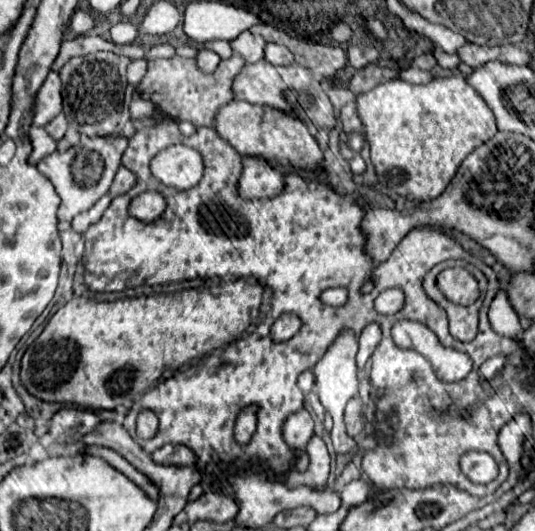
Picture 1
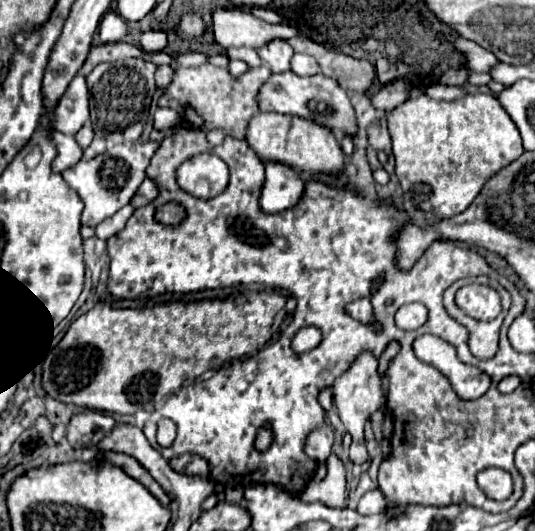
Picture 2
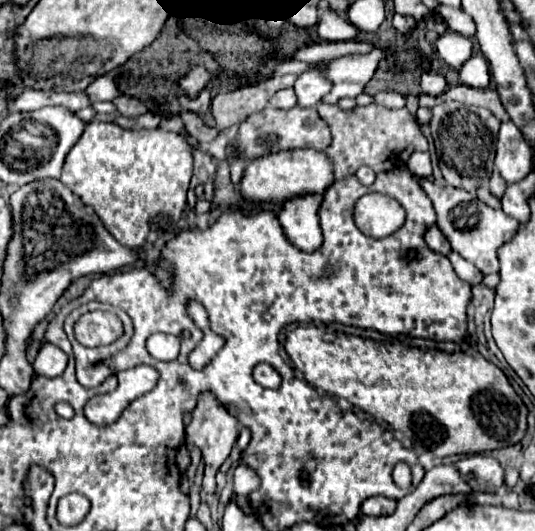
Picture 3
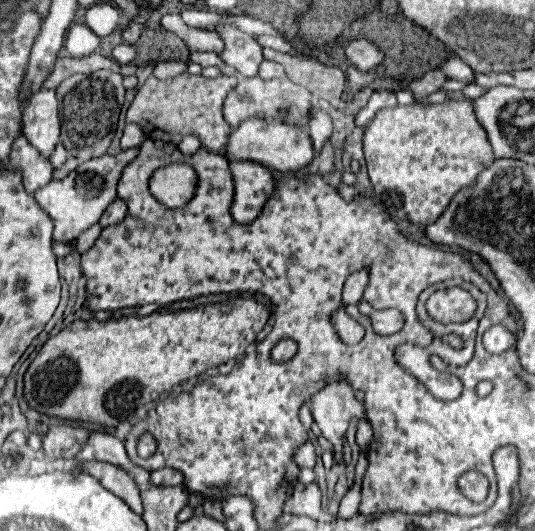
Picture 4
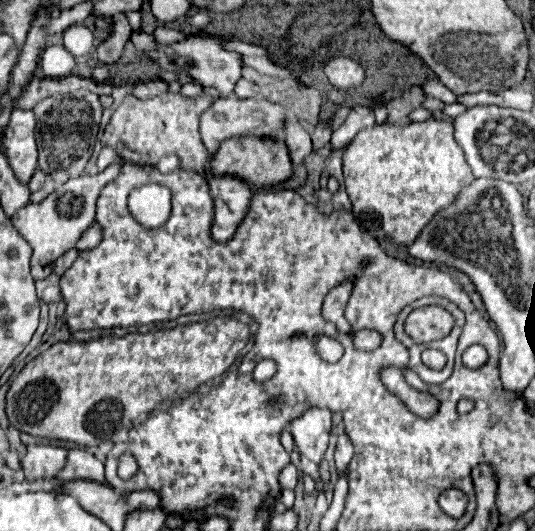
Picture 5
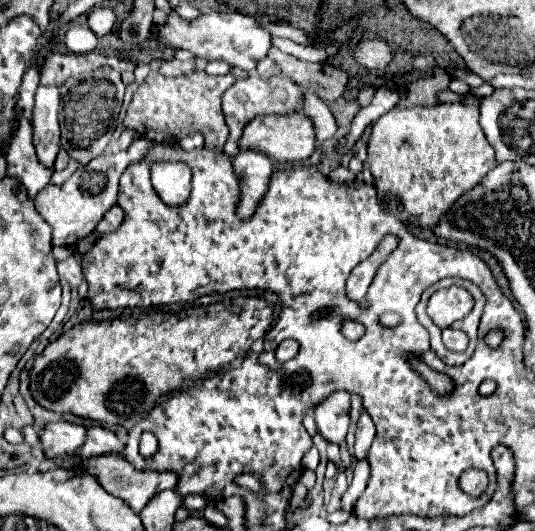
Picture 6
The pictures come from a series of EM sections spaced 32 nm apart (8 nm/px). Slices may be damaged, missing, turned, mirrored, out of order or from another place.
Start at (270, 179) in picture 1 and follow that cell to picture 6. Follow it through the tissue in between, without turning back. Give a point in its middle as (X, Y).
(255, 172)

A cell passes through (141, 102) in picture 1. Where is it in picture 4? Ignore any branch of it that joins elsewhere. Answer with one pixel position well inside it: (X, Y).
(134, 136)

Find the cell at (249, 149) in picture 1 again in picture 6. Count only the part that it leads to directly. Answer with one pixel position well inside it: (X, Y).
(288, 139)

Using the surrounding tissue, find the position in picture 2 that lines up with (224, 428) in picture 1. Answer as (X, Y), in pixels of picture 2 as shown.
(241, 439)

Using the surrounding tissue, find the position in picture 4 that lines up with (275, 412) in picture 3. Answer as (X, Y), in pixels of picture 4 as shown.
(273, 385)

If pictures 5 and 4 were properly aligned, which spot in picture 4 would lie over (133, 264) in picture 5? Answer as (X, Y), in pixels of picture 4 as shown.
(155, 243)

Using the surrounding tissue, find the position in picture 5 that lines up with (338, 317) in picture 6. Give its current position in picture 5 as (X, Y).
(317, 336)

